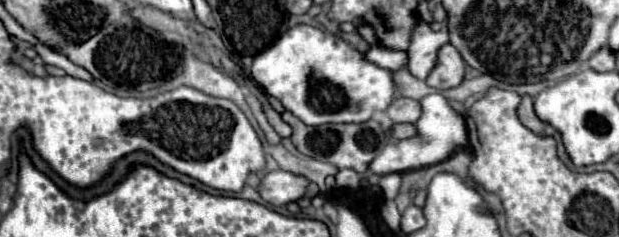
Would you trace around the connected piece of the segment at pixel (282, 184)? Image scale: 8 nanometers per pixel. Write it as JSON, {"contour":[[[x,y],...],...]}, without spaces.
{"contour":[[[276,170],[276,172],[268,172],[262,178],[258,192],[272,206],[284,206],[300,200],[306,194],[308,184],[310,180],[306,176],[292,174],[286,170]]]}

